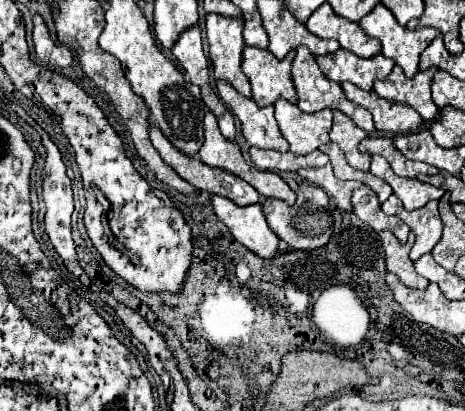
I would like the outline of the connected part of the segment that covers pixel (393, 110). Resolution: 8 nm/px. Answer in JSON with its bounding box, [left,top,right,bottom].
[342,81,422,133]

